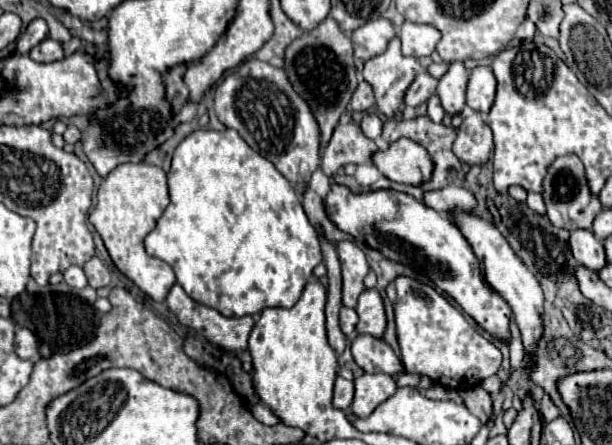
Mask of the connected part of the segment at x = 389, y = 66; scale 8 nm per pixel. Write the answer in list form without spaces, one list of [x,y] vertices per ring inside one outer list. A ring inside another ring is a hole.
[[[393,37],[381,55],[365,61],[363,79],[373,87],[379,113],[393,117],[401,109],[403,93],[421,71],[417,57],[401,55],[401,41]]]

